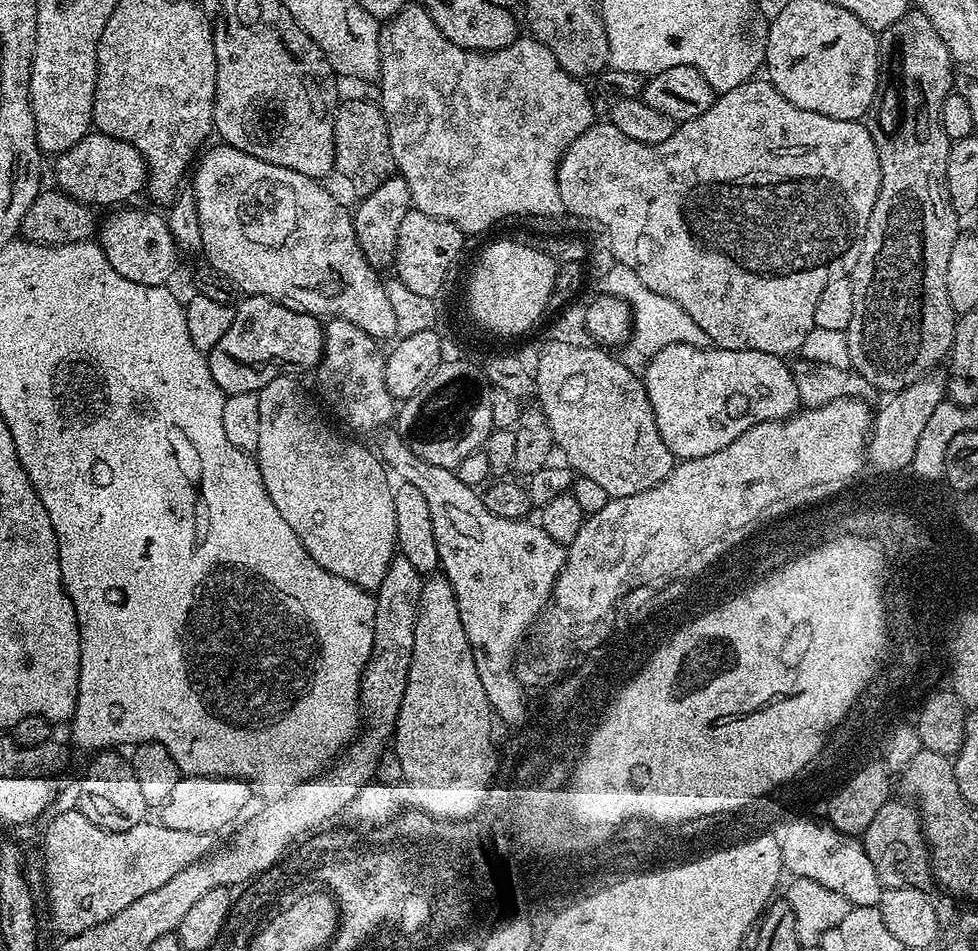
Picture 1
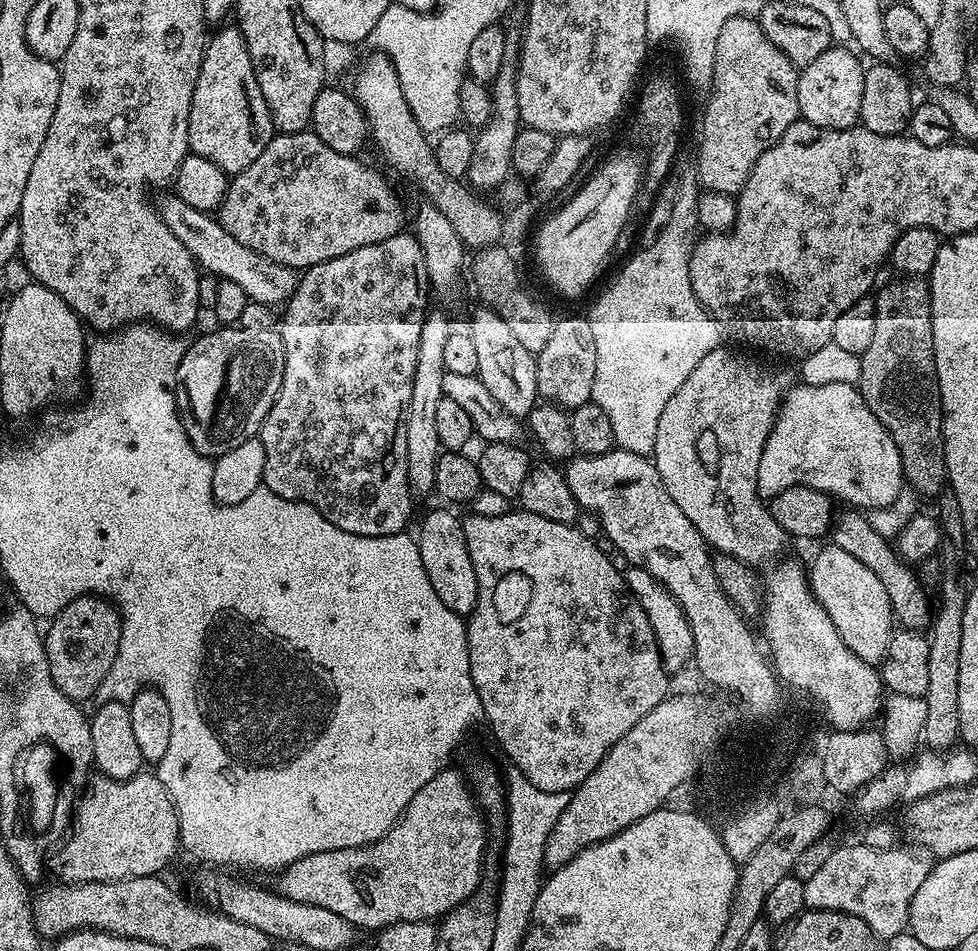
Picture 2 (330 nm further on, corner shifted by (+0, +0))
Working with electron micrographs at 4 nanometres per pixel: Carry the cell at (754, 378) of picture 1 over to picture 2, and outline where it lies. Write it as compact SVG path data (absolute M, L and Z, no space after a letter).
M797 383L797 388L792 388L783 393L780 402L780 413L776 416L774 426L770 430L770 438L766 438L766 446L762 450L762 462L758 462L758 491L761 497L771 498L777 496L782 490L793 488L801 484L807 488L813 488L819 492L826 492L832 497L833 501L849 504L847 507L852 510L868 510L864 508L872 508L871 510L887 510L892 507L892 503L898 498L898 494L905 487L904 467L900 461L900 451L898 446L894 446L894 438L890 438L890 434L882 426L882 422L878 422L878 418L874 418L874 414L870 410L870 406L866 406L866 402L862 398L859 387L855 384L831 384L830 386L810 386L809 384Z

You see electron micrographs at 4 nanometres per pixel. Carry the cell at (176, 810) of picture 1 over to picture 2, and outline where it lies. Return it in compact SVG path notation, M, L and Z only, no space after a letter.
M142 770L128 780L97 775L83 789L74 809L70 831L55 853L56 872L60 875L59 879L66 884L125 880L131 876L155 876L163 873L163 868L175 858L176 848L178 852L180 847L180 823L176 807L159 775L152 773L151 776L148 770Z

